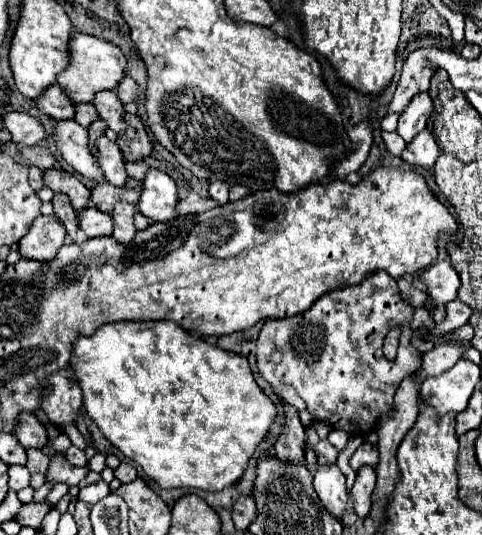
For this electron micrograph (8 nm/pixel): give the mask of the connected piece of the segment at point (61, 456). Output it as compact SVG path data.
M55 453L51 457L51 463L49 463L49 469L47 469L47 475L45 475L45 481L47 483L65 483L69 487L77 485L85 475L89 473L87 467L75 467L67 461L65 453Z

